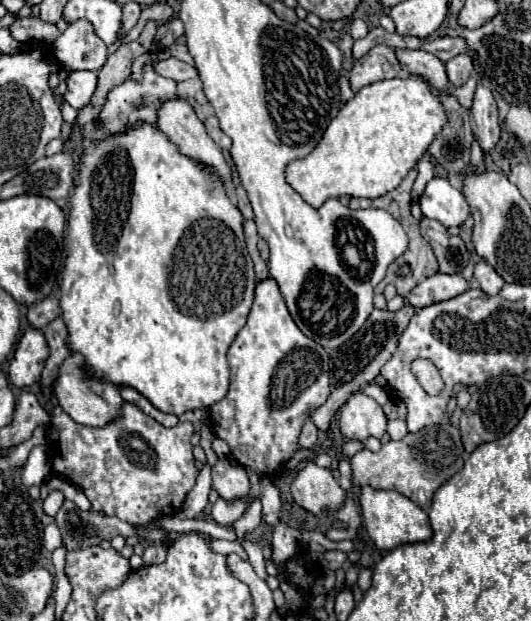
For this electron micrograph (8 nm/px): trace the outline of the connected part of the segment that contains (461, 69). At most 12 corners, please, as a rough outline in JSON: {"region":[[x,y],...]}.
{"region":[[457,55],[445,63],[449,83],[465,85],[473,71],[469,55]]}

